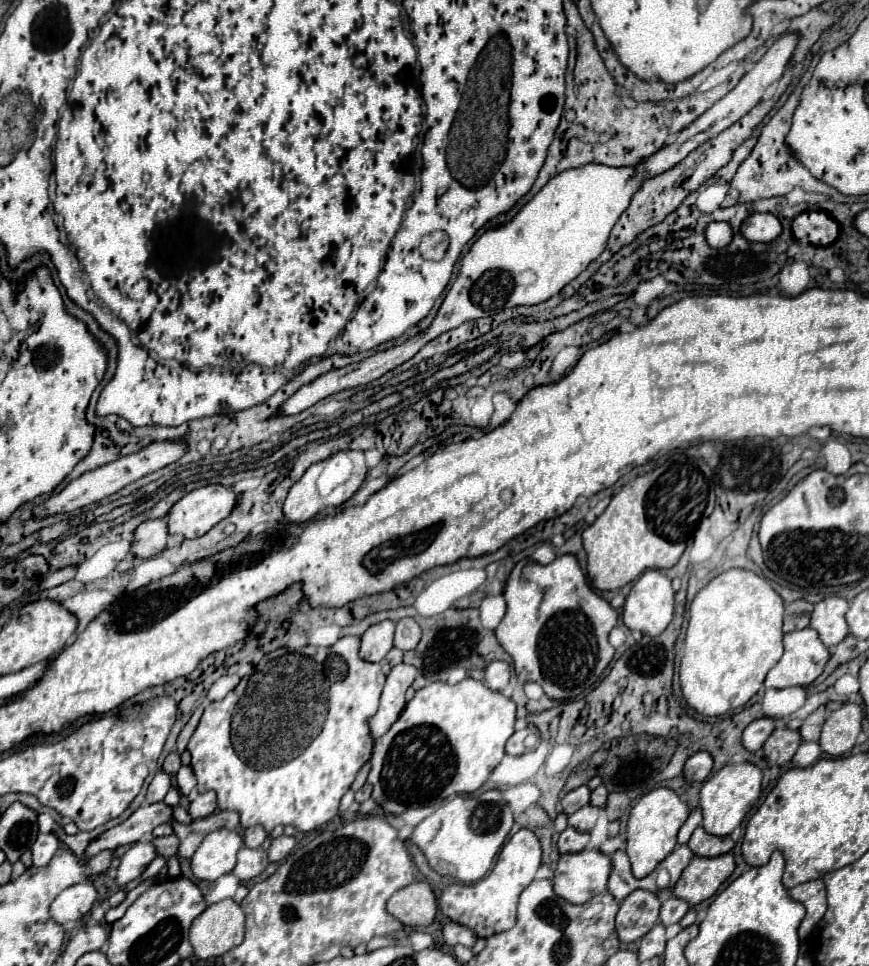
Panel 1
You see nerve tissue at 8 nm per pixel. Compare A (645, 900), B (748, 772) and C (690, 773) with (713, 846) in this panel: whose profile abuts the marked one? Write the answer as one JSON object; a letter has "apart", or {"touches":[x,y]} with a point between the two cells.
{"A":"apart","B":{"touches":[714,834]},"C":"apart"}

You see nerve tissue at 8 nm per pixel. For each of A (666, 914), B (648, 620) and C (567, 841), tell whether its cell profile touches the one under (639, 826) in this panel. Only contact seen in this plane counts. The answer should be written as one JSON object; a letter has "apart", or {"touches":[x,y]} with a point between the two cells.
{"A":"apart","B":"apart","C":"apart"}

